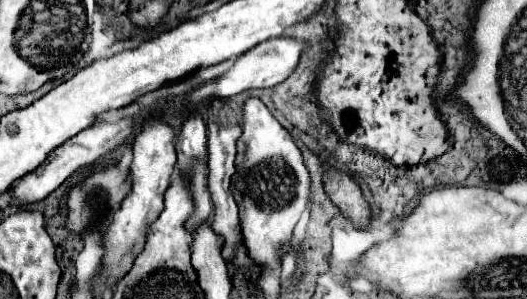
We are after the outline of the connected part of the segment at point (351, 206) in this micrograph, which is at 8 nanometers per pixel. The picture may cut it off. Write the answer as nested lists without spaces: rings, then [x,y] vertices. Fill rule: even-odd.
[[[327,170],[325,190],[331,196],[331,200],[341,208],[341,212],[353,220],[353,224],[357,228],[367,226],[371,212],[369,212],[369,206],[363,200],[363,194],[353,178],[349,178],[343,172],[333,174],[333,170]]]

